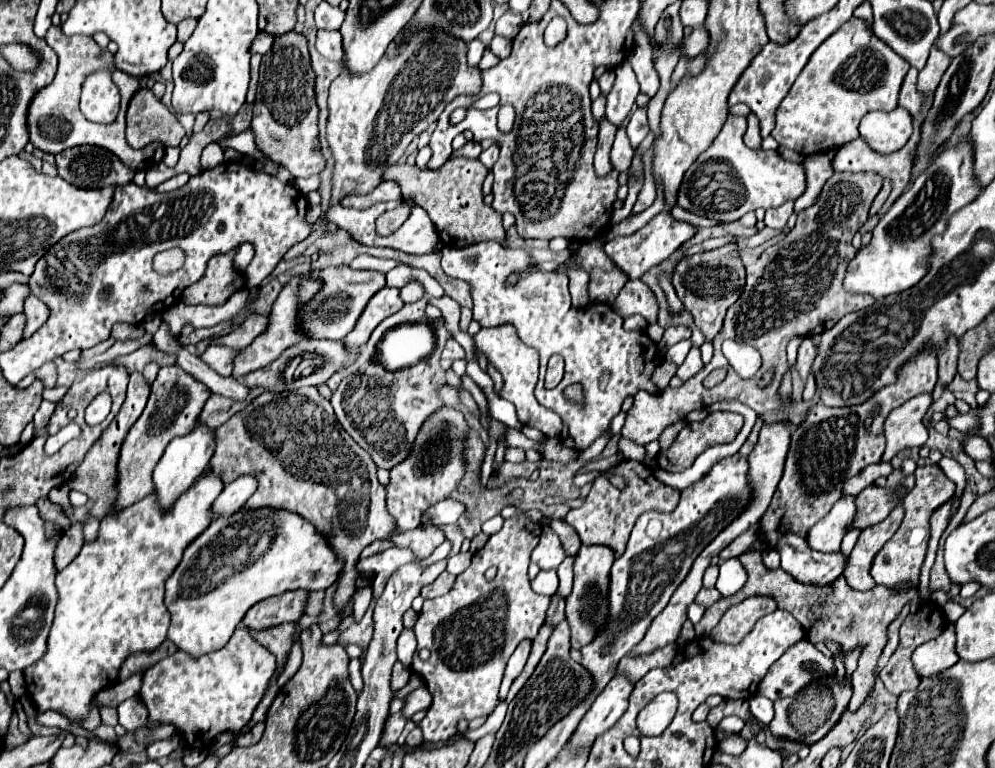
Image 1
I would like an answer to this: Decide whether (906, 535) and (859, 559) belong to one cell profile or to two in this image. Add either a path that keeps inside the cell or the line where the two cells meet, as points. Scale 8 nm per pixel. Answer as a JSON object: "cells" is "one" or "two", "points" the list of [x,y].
{"cells":"two","points":[[877,584],[871,575],[871,567],[877,553],[901,526],[905,514],[901,499]]}

